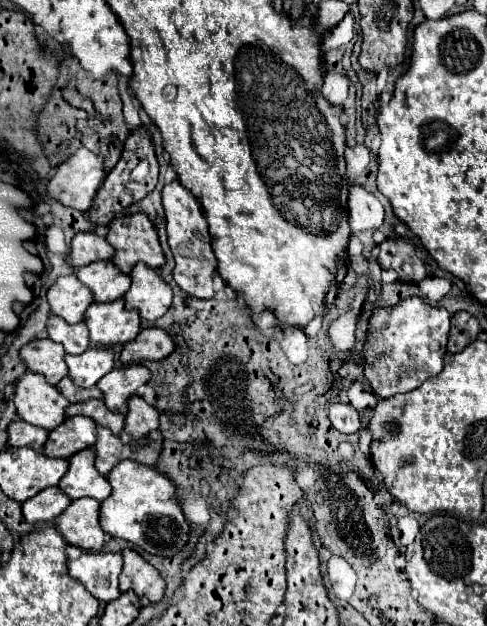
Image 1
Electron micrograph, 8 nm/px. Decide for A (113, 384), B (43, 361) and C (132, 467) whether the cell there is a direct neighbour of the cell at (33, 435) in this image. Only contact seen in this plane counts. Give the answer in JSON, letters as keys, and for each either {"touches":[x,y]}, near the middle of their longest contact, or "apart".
{"A":"apart","B":"apart","C":"apart"}

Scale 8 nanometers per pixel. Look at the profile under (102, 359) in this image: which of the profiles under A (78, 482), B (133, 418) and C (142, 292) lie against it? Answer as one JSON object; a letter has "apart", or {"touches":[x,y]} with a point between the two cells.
{"A":"apart","B":"apart","C":"apart"}

